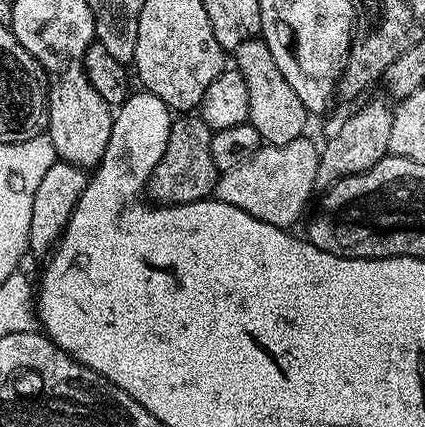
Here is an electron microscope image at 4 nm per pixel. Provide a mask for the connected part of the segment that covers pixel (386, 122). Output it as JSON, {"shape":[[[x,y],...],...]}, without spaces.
{"shape":[[[380,98],[368,101],[359,112],[354,112],[338,128],[338,133],[325,145],[321,145],[318,153],[318,169],[316,170],[315,189],[325,190],[336,182],[348,178],[352,174],[360,174],[376,162],[388,155],[388,137],[392,134],[392,118],[394,110],[391,105]]]}

